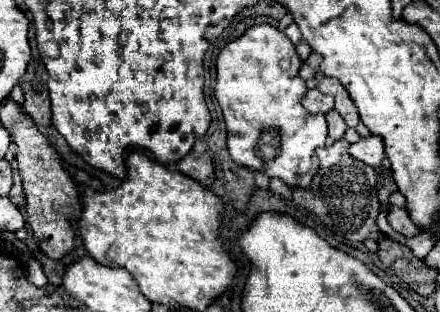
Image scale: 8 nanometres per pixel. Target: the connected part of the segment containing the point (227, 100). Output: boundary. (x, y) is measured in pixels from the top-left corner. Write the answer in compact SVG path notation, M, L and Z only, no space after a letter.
M253 24L243 36L229 42L217 56L217 84L215 98L223 110L227 124L227 148L237 164L277 176L289 186L307 188L319 168L315 148L325 146L327 122L325 114L309 114L301 106L301 98L307 92L305 82L299 78L301 58L295 52L291 40L271 24Z

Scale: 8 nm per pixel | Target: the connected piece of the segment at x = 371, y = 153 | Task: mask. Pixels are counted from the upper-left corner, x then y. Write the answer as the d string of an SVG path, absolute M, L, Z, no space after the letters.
M367 136L361 138L359 142L349 146L349 154L373 168L381 166L381 160L385 158L385 148L383 148L383 140L379 136Z

